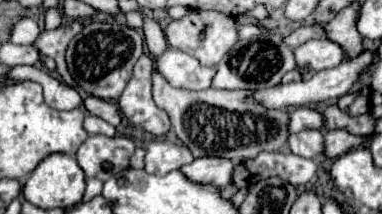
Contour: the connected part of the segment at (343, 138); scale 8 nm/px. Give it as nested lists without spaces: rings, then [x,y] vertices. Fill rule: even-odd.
[[[334,129],[334,133],[326,133],[324,139],[324,155],[334,159],[340,157],[342,153],[350,151],[352,147],[358,147],[364,141],[364,137],[350,137],[344,129]]]

